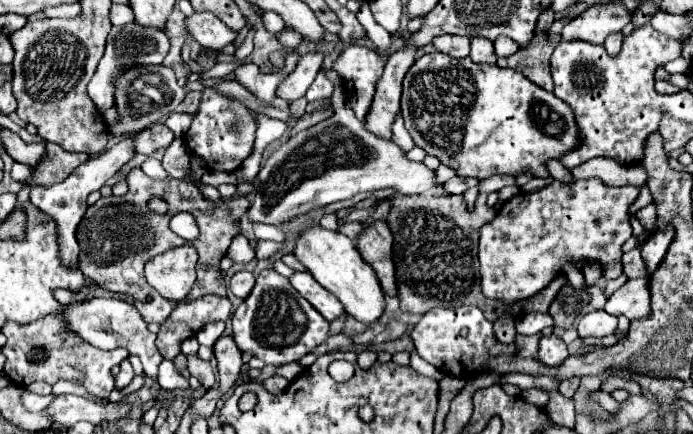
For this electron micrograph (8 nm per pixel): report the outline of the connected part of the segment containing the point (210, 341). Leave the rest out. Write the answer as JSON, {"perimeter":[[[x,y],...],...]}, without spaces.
{"perimeter":[[[211,322],[207,326],[201,328],[199,332],[199,342],[201,344],[207,344],[207,346],[213,346],[217,338],[221,338],[225,332],[225,322]]]}

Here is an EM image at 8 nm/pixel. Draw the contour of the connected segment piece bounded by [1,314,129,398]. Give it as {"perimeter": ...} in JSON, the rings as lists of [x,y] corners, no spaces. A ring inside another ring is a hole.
{"perimeter":[[[49,314],[43,320],[35,320],[23,326],[7,324],[7,328],[3,328],[3,334],[7,336],[7,344],[1,348],[1,352],[7,356],[3,374],[21,388],[27,388],[37,380],[55,384],[61,378],[81,384],[89,394],[97,398],[109,398],[111,390],[115,388],[111,368],[129,356],[127,348],[105,352],[91,346],[77,332],[67,328],[67,322],[61,314]]]}

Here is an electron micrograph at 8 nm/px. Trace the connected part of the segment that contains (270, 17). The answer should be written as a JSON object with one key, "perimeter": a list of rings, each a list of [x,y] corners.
{"perimeter":[[[273,11],[265,12],[262,16],[262,21],[265,28],[273,34],[282,31],[283,26],[285,26],[285,22],[281,20],[281,16]]]}

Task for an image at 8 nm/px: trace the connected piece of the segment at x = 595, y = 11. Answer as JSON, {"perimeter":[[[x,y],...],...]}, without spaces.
{"perimeter":[[[595,4],[569,20],[561,36],[563,40],[587,40],[591,44],[601,44],[611,32],[621,32],[627,22],[631,22],[631,12],[623,4]]]}

